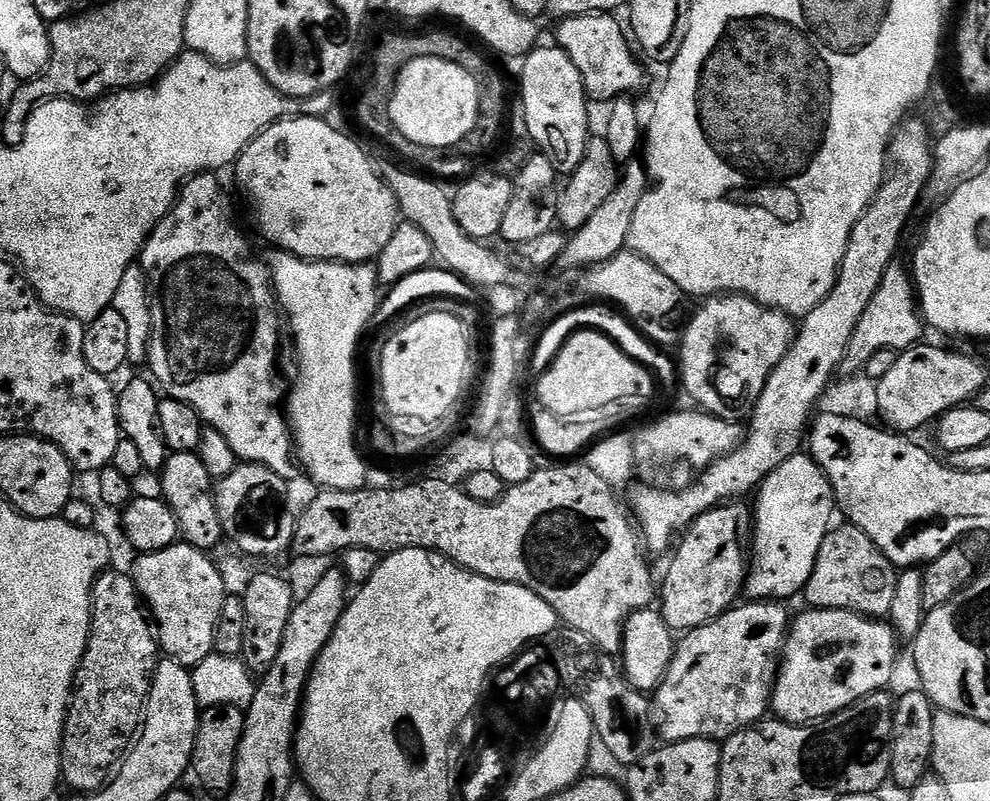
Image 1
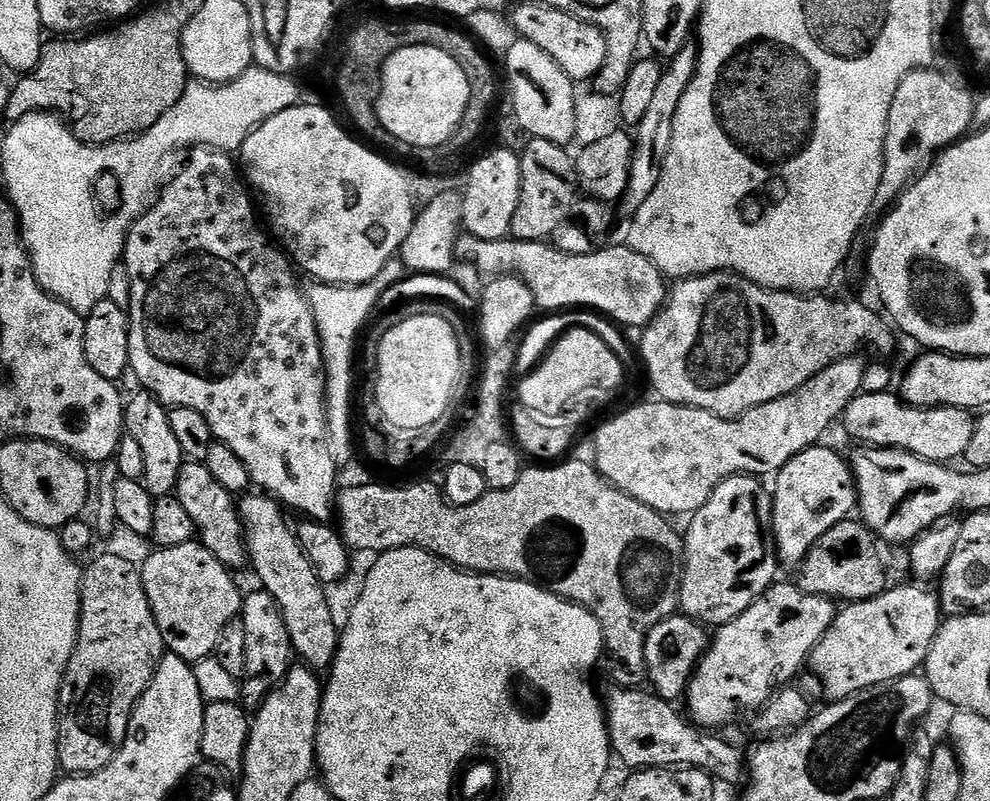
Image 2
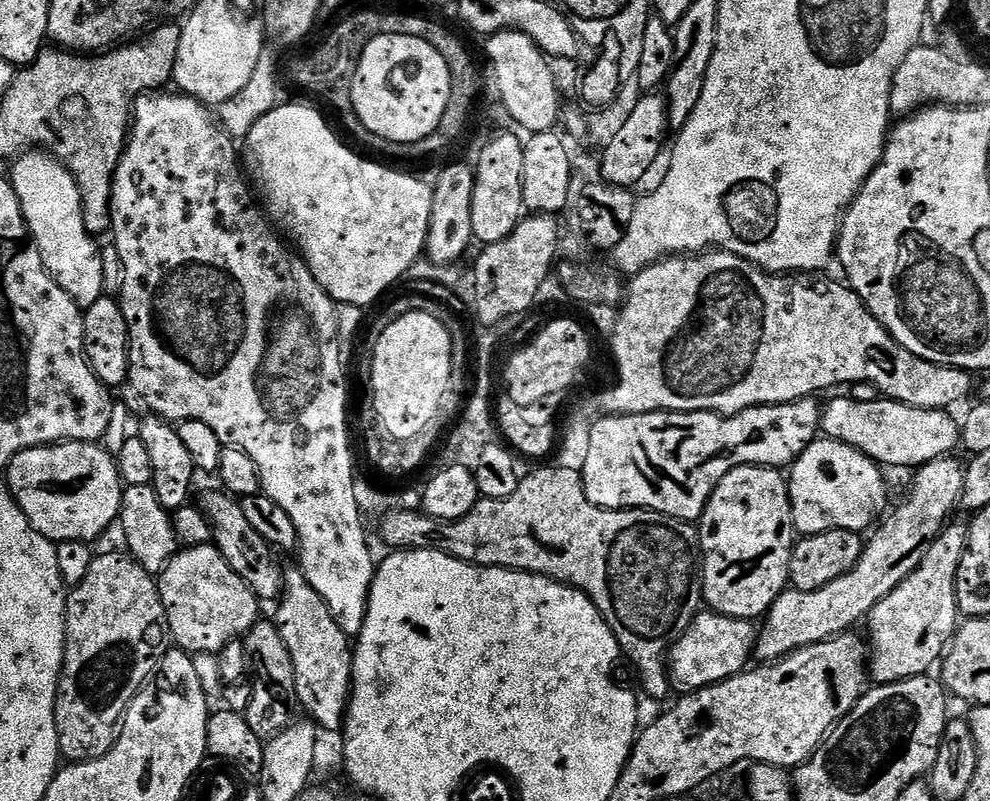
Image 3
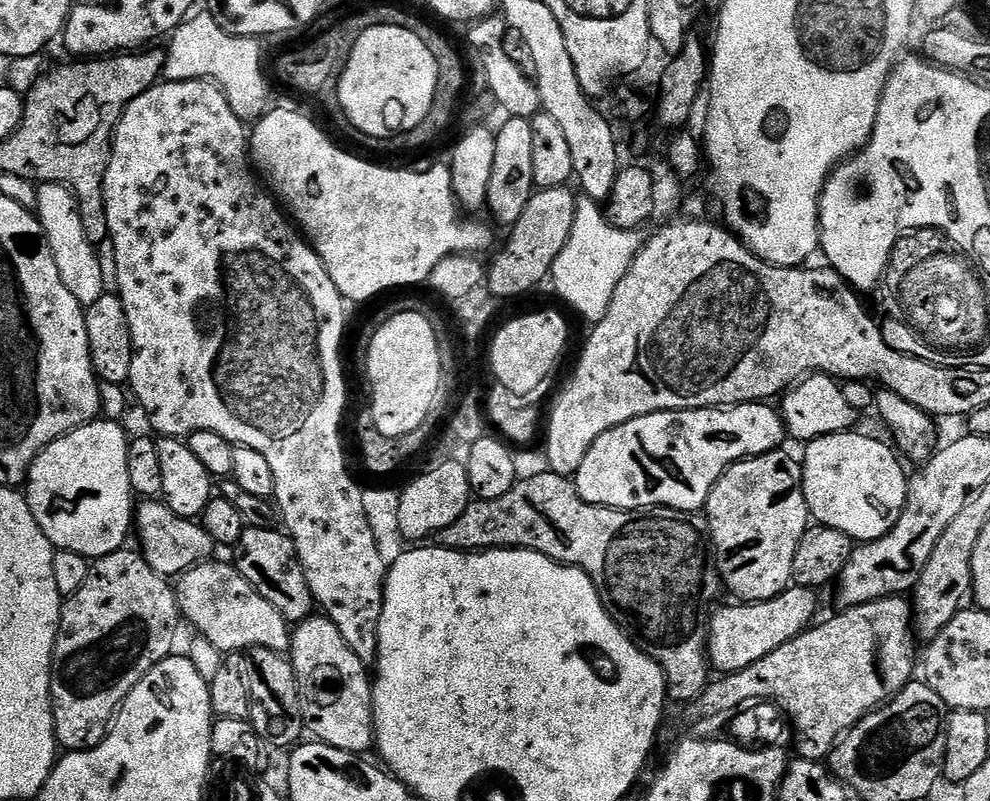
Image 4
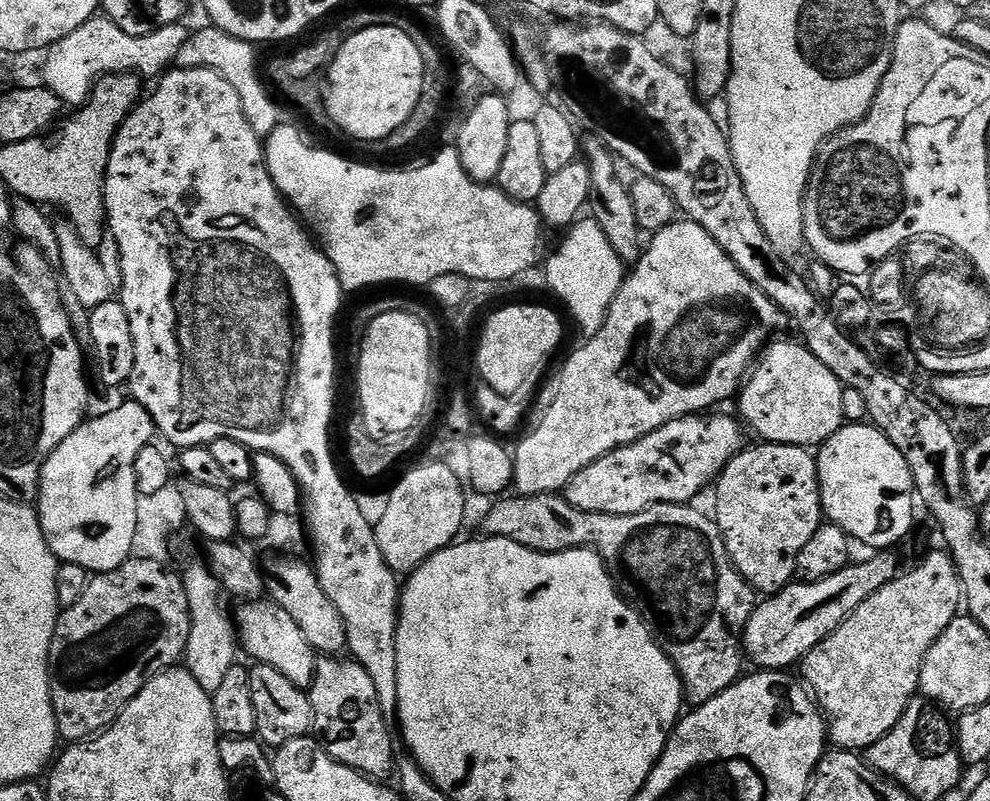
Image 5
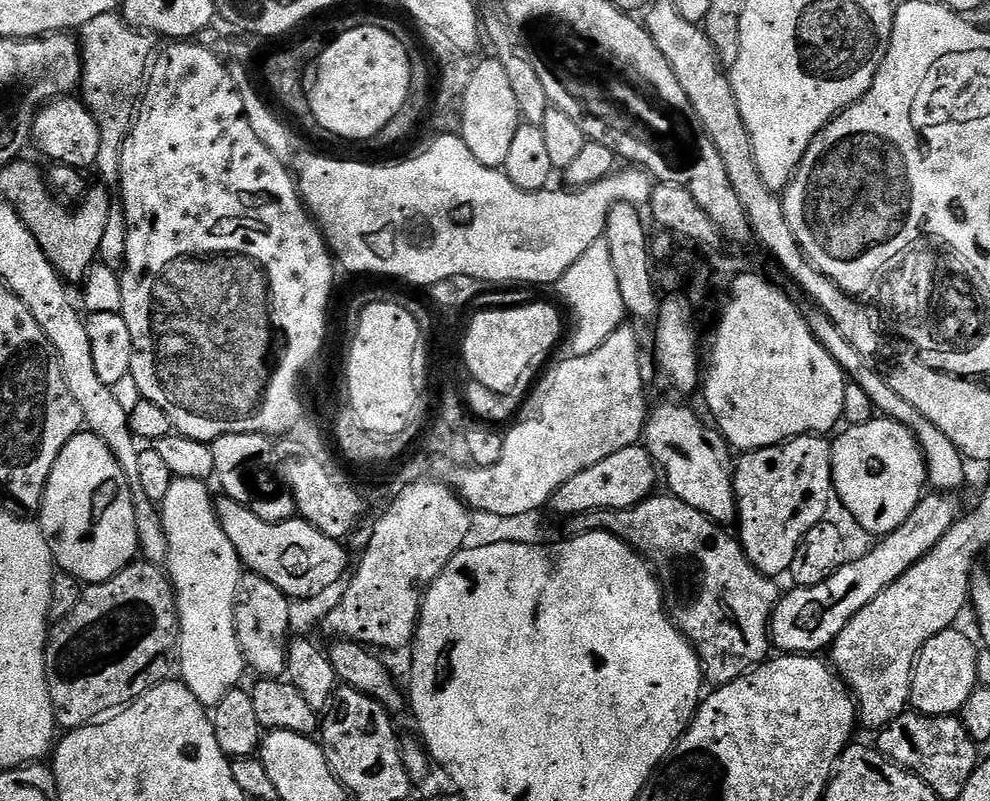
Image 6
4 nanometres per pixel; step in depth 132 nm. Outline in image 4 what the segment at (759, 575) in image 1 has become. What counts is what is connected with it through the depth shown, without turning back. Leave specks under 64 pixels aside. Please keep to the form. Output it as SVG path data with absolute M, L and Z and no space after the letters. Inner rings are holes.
M856 431L835 432L817 440L807 441L805 448L808 449L805 450L804 456L802 455L804 493L809 517L817 525L842 530L853 542L867 542L882 538L898 522L908 504L910 476L909 473L904 473L905 465L901 457L887 443L884 445L872 436L863 436Z

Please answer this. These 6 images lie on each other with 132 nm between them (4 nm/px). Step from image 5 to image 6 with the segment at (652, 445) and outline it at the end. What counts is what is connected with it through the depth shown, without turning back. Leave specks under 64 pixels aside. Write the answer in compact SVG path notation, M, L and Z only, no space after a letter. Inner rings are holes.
M647 447L623 448L618 450L618 454L612 454L610 458L594 465L593 468L587 468L582 474L566 482L553 494L550 508L560 516L568 516L567 518L583 516L585 512L635 508L648 499L653 491L652 479L655 476L658 476L658 472L652 457L648 455Z

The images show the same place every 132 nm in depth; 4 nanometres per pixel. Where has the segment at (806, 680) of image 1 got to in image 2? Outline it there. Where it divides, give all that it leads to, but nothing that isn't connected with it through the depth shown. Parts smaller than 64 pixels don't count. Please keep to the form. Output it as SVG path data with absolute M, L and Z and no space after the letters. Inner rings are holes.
M919 583L889 587L873 600L848 602L814 646L810 669L820 679L829 701L844 700L870 686L911 676L923 665L942 623L940 598Z

